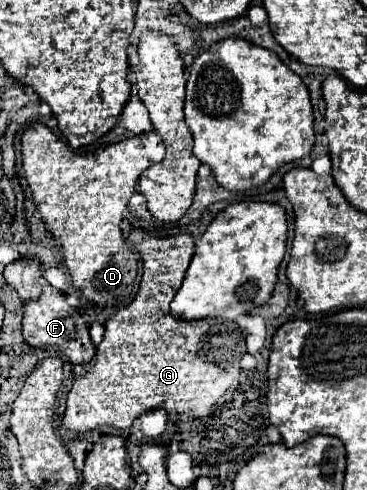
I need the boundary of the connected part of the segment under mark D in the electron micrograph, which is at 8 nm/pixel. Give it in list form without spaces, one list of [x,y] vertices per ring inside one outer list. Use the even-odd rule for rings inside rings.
[[[32,123],[22,135],[22,159],[28,185],[52,237],[64,249],[72,283],[96,307],[116,309],[120,297],[132,297],[136,255],[122,237],[120,221],[140,173],[162,161],[164,141],[156,131],[122,139],[92,153],[74,153],[46,125]]]

